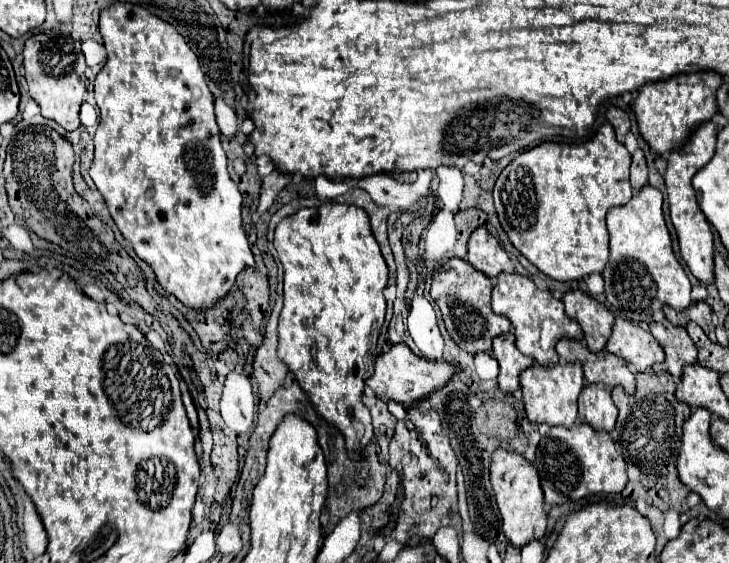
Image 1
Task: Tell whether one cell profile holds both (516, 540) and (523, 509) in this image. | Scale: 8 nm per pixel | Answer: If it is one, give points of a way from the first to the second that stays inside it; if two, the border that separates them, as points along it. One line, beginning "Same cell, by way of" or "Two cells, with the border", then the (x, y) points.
Same cell, by way of (515, 525)

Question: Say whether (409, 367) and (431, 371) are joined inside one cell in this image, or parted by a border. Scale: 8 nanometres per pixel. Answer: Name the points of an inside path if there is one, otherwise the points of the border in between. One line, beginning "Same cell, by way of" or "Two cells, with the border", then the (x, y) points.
Same cell, by way of (421, 367)

